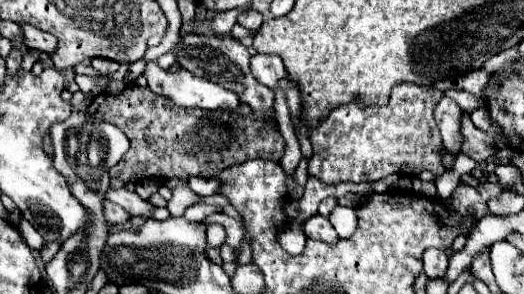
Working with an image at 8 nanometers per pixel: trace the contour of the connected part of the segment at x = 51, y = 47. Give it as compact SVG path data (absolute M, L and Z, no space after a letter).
M21 24L21 28L23 28L23 34L25 34L25 42L27 42L31 48L35 48L35 50L39 50L39 52L45 52L45 54L55 52L55 48L57 48L57 38L55 38L53 34L43 32L43 30L39 30L39 28L35 28L35 26L29 26L29 24Z

